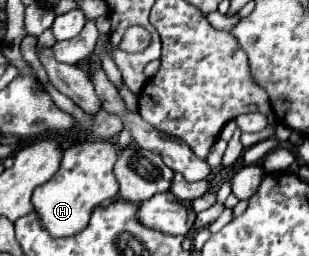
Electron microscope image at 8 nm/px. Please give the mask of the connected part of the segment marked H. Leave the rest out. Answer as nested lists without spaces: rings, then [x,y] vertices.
[[[83,141],[83,143],[77,143],[69,149],[63,151],[63,157],[61,157],[61,167],[59,171],[43,185],[39,185],[35,191],[33,191],[33,207],[35,207],[35,213],[39,215],[39,223],[43,225],[43,229],[53,237],[53,239],[61,239],[61,237],[73,237],[73,233],[81,233],[87,225],[89,225],[89,219],[91,219],[91,211],[101,205],[105,199],[113,199],[117,197],[117,179],[113,175],[113,165],[117,161],[117,153],[119,149],[111,143],[111,141]]]

